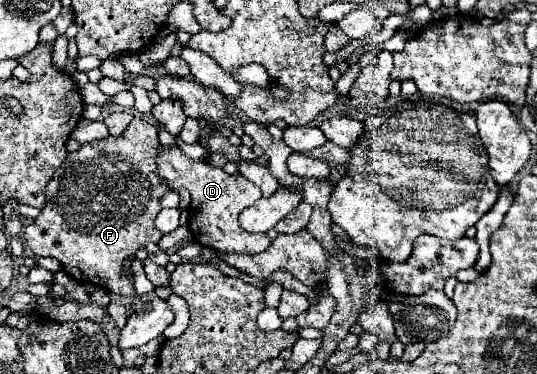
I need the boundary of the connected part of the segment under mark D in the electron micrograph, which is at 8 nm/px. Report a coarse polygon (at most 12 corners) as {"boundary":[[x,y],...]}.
{"boundary":[[160,146],[158,174],[192,196],[190,232],[222,254],[258,254],[238,214],[254,182]]}

